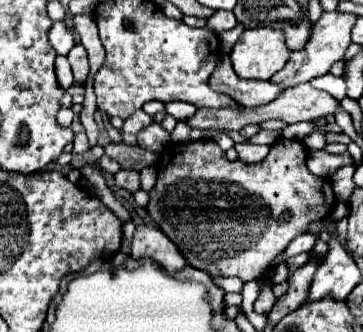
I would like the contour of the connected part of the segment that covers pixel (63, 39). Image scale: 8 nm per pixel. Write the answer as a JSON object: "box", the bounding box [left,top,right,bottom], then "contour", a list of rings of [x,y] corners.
{"box":[49,21,75,55],"contour":[[[55,21],[49,29],[49,41],[53,45],[53,49],[59,53],[59,55],[67,55],[69,49],[75,45],[75,37],[73,37],[73,31],[67,27],[65,21]]]}

